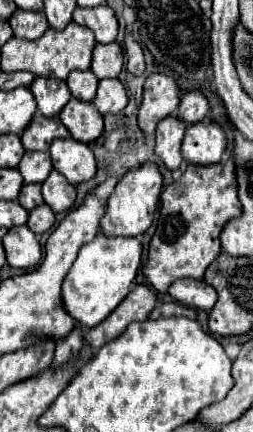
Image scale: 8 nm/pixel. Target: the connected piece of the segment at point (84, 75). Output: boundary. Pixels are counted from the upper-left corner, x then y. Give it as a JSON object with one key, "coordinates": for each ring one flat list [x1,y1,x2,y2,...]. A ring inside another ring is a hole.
{"coordinates":[[74,70,68,76,68,88,74,98,80,98,84,102,92,102,98,90,98,78,90,70]]}

